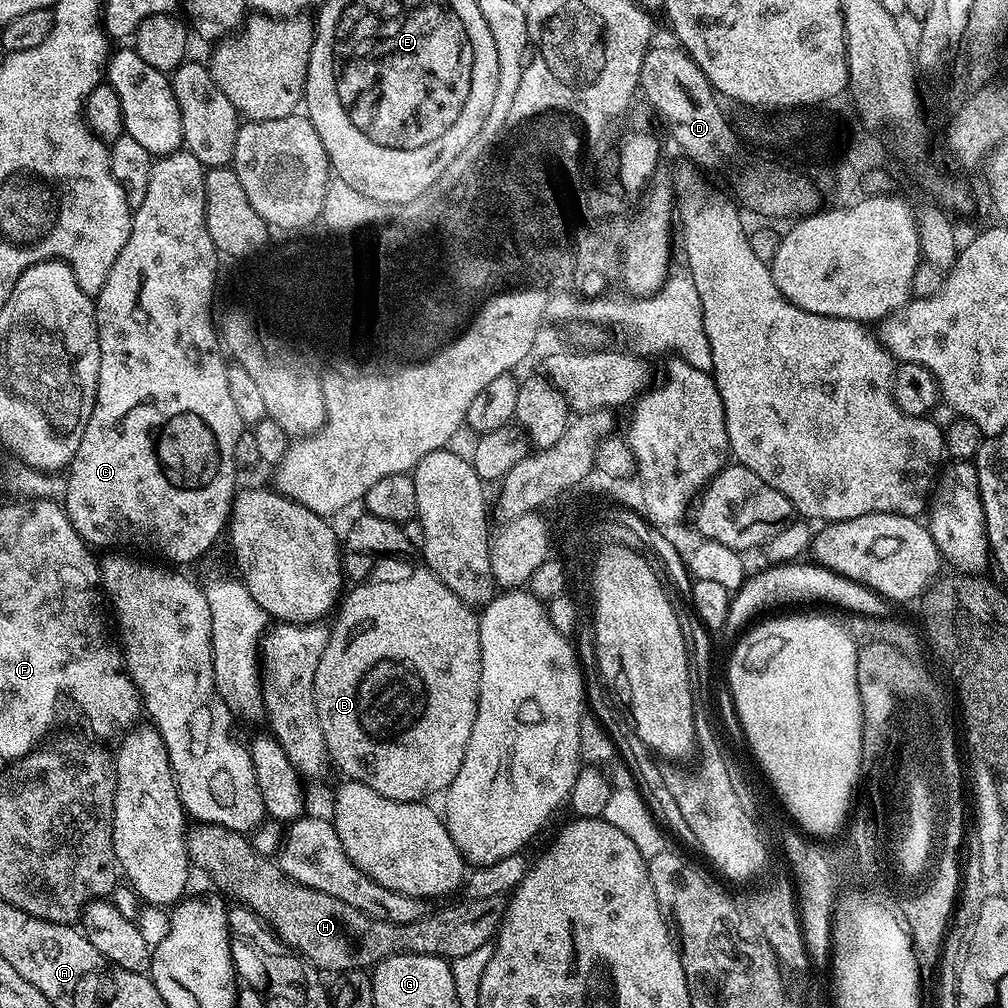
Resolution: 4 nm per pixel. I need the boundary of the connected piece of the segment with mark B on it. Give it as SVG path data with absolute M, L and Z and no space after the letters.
M420 566L417 572L412 572L409 576L404 576L401 580L380 580L377 584L360 584L352 593L345 595L342 600L342 608L344 604L344 613L336 620L336 629L331 629L328 637L328 645L322 654L322 658L318 662L318 670L314 674L314 702L316 703L316 713L318 714L318 726L322 728L322 738L328 747L328 754L333 765L337 764L345 773L343 774L349 780L357 780L362 782L374 790L380 796L385 796L388 800L406 800L409 802L420 802L424 796L432 796L435 792L443 793L454 782L454 778L458 774L458 770L462 766L462 758L466 754L466 746L470 742L470 732L474 730L474 718L478 710L478 694L480 693L480 621L477 613L469 608L467 604L463 604L458 598L458 594L454 594L433 572L429 572L427 567Z

